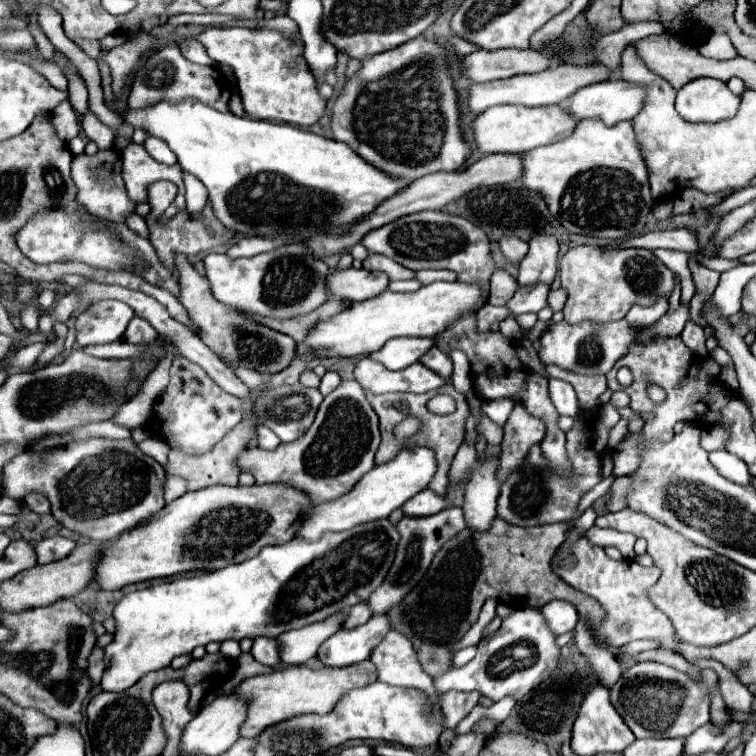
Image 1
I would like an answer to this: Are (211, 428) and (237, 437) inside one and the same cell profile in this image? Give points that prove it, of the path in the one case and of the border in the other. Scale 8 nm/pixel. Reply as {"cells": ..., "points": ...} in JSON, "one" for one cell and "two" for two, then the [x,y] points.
{"cells":"two","points":[[172,449],[192,453],[193,455],[207,452],[232,428],[235,428],[244,419],[245,414]]}

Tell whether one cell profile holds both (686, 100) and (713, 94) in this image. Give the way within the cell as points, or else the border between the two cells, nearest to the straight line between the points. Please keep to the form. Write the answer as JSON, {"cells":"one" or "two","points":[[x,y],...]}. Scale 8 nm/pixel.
{"cells":"one","points":[[696,89]]}

